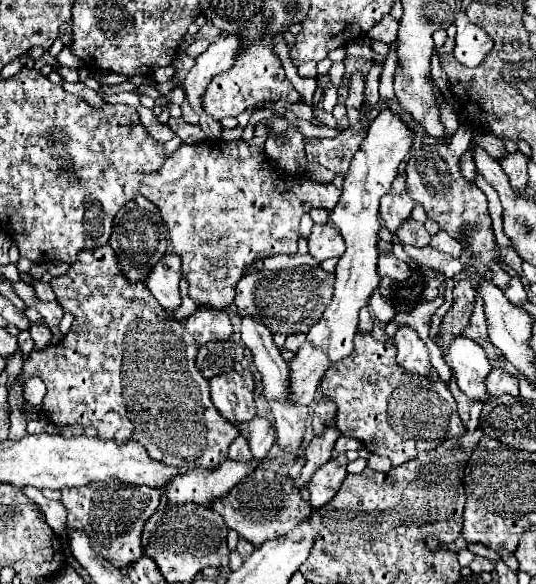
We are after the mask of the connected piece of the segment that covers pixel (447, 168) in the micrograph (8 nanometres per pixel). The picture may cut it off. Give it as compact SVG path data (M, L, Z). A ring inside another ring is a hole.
M459 128L455 136L451 136L451 144L423 144L421 148L411 152L407 162L407 194L425 208L427 218L435 220L441 230L445 230L455 240L461 238L461 228L467 226L467 238L473 246L473 252L479 254L483 250L491 250L495 246L495 236L491 228L491 216L487 210L487 196L477 188L475 182L463 178L459 170L459 158L467 152L471 144L473 132L469 128Z

